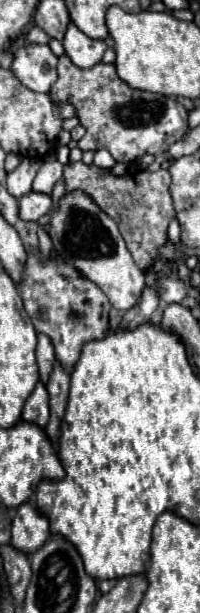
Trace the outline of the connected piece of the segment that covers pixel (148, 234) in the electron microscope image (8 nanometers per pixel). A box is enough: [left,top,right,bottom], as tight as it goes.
[64,163,176,271]

